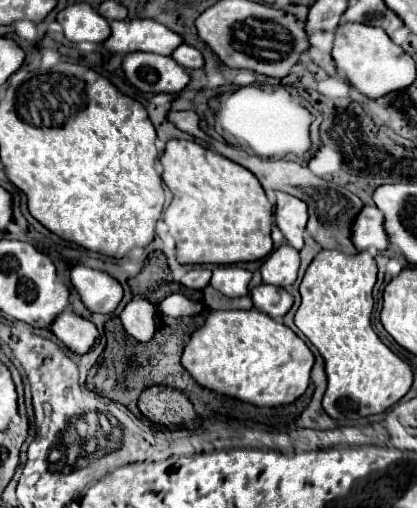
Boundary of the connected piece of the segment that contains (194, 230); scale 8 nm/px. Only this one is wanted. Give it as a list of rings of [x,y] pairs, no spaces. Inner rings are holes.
[[[169,140],[161,164],[161,178],[173,192],[163,220],[177,242],[179,264],[255,262],[273,250],[273,210],[257,178],[247,168],[193,140]]]

